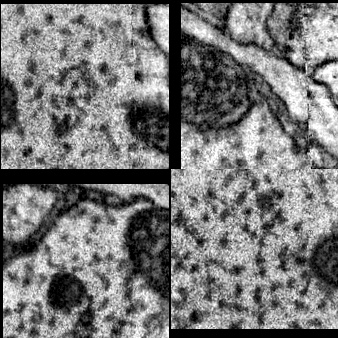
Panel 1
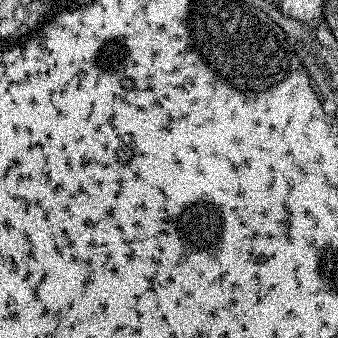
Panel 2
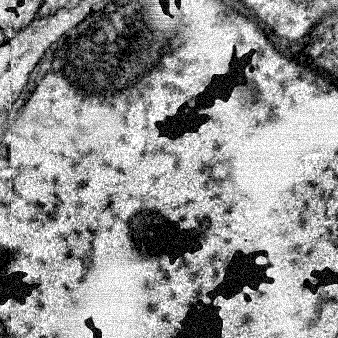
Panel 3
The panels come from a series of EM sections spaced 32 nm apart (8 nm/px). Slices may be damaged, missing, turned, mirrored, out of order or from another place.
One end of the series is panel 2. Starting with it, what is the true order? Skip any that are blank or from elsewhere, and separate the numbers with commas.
2, 1, 3

